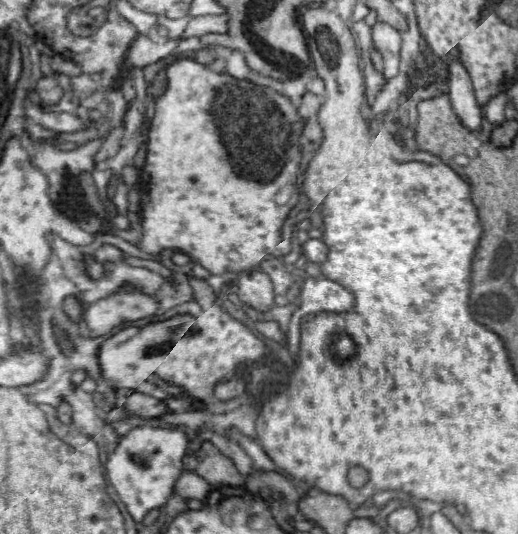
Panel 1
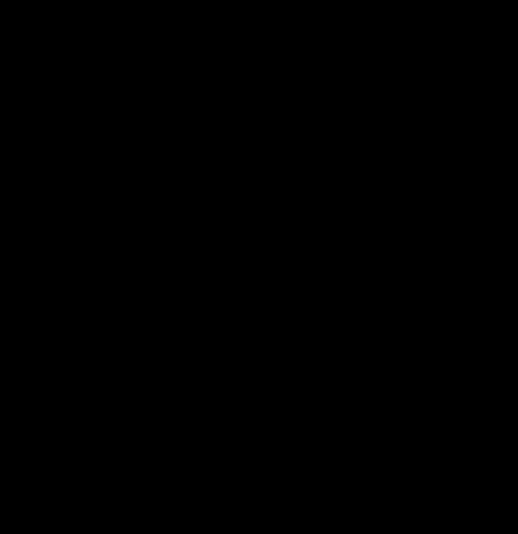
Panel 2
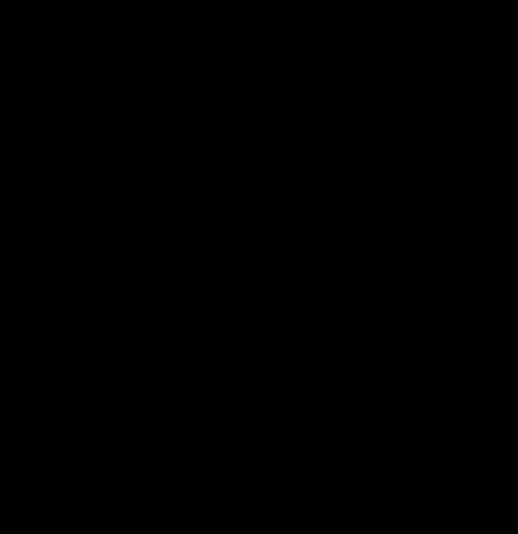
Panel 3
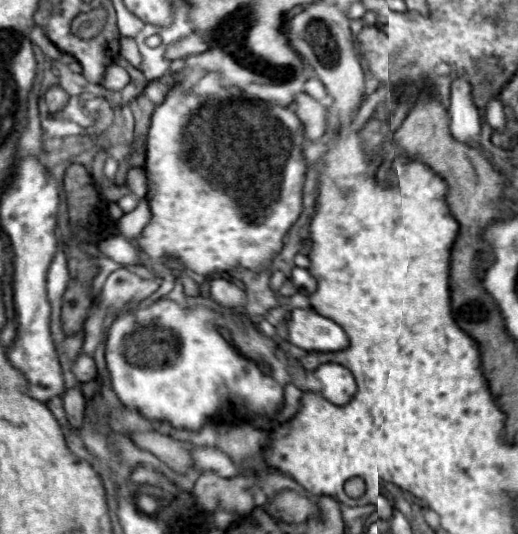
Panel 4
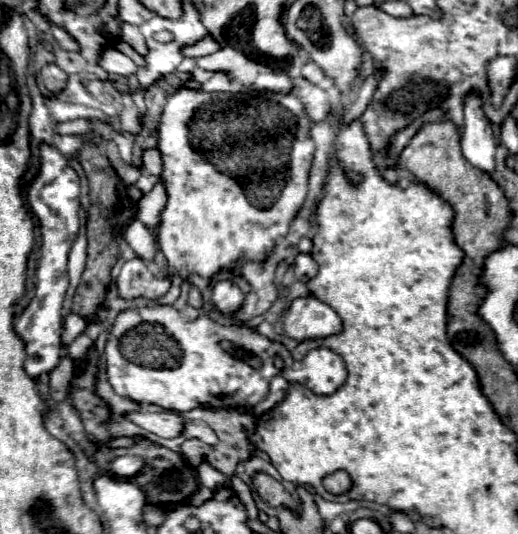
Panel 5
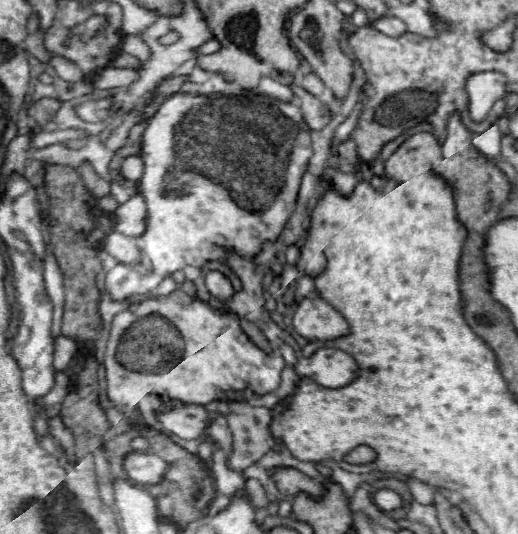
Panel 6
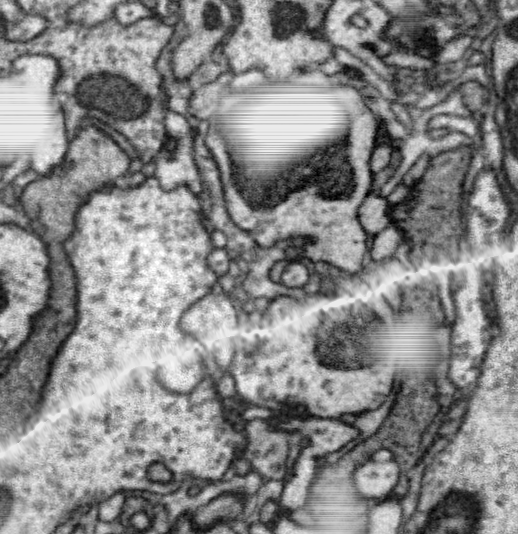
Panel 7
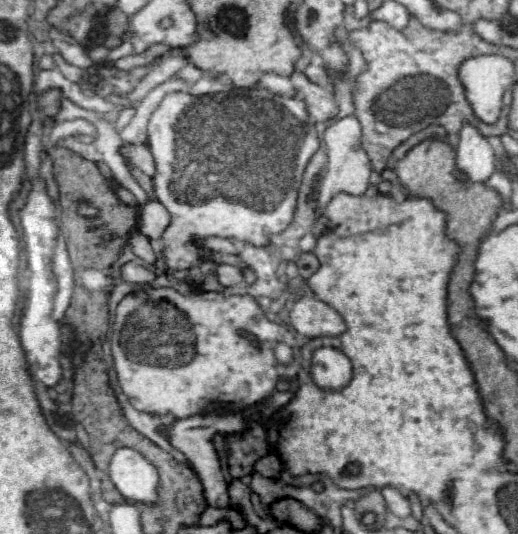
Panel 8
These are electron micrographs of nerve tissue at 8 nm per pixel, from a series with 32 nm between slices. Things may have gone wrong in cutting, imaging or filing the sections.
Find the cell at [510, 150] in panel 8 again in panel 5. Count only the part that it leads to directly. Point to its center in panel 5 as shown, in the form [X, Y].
[511, 140]

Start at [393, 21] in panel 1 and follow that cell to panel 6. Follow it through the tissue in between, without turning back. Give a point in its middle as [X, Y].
[374, 6]

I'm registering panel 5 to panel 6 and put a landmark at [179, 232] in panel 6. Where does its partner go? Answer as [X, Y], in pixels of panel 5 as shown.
[194, 234]

